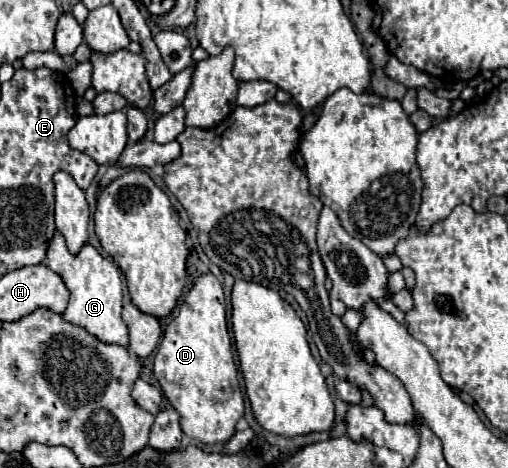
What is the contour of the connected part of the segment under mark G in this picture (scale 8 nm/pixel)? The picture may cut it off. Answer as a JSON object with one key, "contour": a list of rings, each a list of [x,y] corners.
{"contour":[[[56,233],[50,241],[46,265],[56,271],[70,291],[70,303],[64,311],[64,321],[86,329],[90,335],[108,345],[122,345],[128,349],[128,329],[120,317],[122,311],[122,279],[120,269],[112,259],[102,257],[92,245],[84,245],[78,255],[70,255],[64,237]]]}

